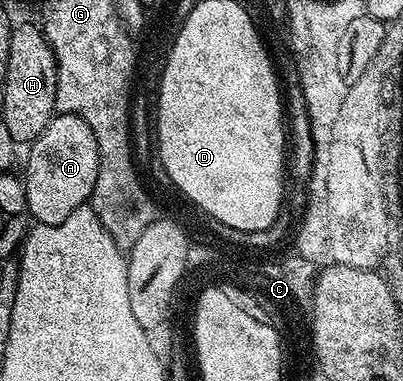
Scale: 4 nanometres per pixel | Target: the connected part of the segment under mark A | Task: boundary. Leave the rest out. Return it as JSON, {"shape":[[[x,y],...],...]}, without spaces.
{"shape":[[[59,113],[28,149],[23,178],[32,220],[45,226],[65,223],[73,211],[90,200],[97,181],[99,152],[93,129],[75,113]]]}

